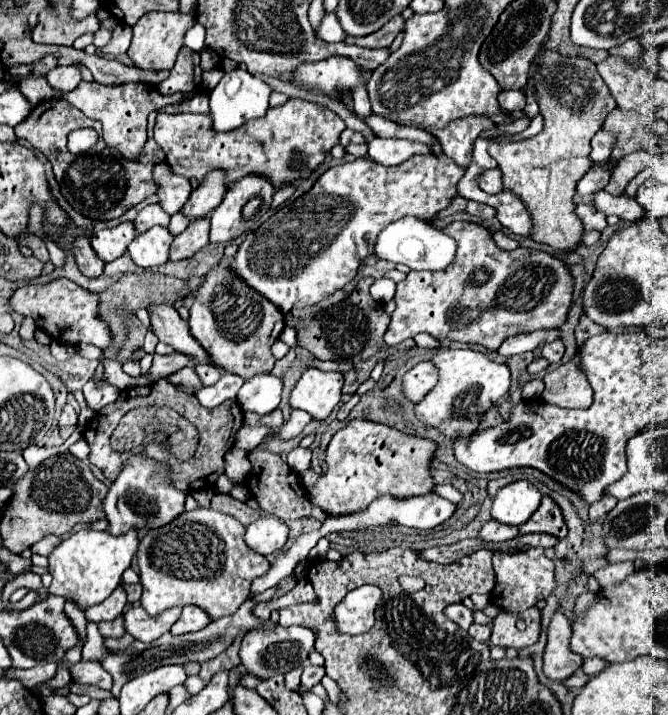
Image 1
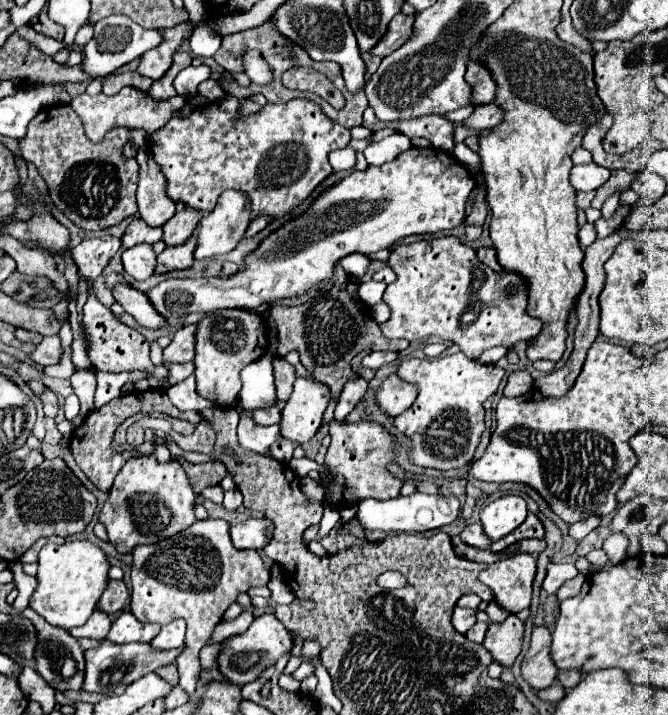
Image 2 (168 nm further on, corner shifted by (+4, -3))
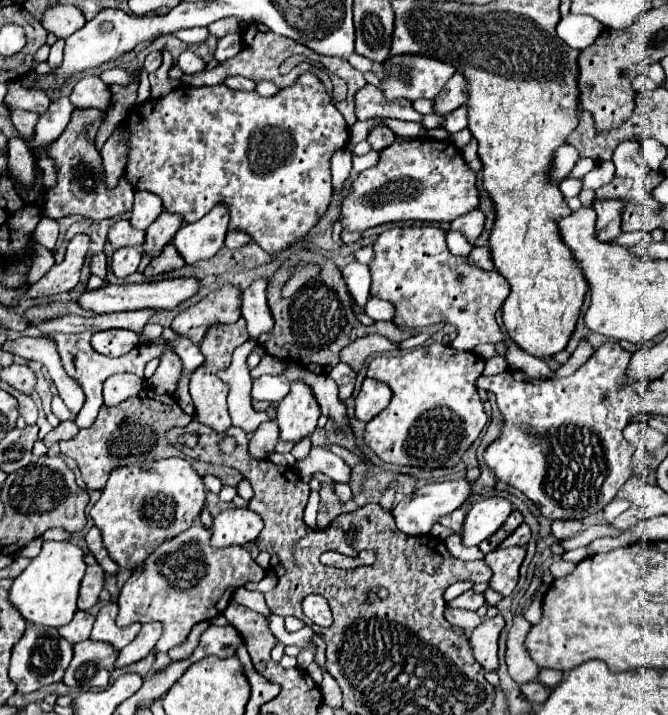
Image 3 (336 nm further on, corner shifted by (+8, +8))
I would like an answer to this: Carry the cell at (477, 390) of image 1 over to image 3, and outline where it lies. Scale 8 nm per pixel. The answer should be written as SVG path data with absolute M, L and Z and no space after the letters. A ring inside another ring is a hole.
M431 343L417 349L409 349L401 355L375 357L367 367L367 377L379 379L393 389L393 399L385 411L373 417L365 429L367 445L387 463L417 465L417 467L453 467L461 461L463 453L479 437L487 423L483 403L477 393L477 379L483 375L485 359L473 351L457 351L451 345Z

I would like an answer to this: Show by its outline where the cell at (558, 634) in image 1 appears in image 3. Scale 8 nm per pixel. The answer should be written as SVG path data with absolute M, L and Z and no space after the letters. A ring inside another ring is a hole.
M515 615L513 627L507 635L507 653L505 661L509 667L509 675L521 685L535 681L539 675L539 665L527 657L527 649L523 649L523 641L527 637L527 629L531 629L531 623L523 615Z

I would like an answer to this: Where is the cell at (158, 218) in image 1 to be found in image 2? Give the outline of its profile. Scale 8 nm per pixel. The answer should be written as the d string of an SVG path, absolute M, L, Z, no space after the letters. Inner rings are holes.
M137 218L127 226L127 230L121 238L121 244L127 250L137 244L155 244L161 240L161 236L163 236L161 228L147 228L147 224L143 224L143 220Z

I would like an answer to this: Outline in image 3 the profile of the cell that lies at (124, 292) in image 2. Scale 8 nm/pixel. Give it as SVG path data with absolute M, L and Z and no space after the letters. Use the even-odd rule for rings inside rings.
M95 253L91 257L91 273L97 275L97 277L101 277L107 283L107 271L109 271L109 263L107 263L105 253Z

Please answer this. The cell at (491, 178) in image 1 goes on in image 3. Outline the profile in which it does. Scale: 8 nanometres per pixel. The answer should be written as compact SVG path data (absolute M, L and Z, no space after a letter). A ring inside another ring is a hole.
M475 209L475 211L465 213L465 215L461 215L459 219L455 219L455 221L451 223L451 229L463 231L463 233L467 235L467 239L473 243L473 241L481 235L481 231L483 231L483 221L485 221L483 213L481 213L479 209Z

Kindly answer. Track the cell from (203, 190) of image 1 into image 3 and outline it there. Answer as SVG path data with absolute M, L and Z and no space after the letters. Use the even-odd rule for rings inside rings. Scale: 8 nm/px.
M163 211L163 213L151 223L151 227L147 227L143 251L149 253L151 257L157 257L159 251L175 237L175 233L179 231L181 225L183 225L183 217L179 217L177 213L167 213L167 211Z

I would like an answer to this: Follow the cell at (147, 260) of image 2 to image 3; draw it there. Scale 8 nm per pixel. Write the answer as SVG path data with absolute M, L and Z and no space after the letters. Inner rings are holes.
M123 247L123 249L117 249L113 253L109 269L117 277L127 277L127 275L131 275L131 273L137 271L139 261L141 261L141 251L139 249L135 249L135 247Z

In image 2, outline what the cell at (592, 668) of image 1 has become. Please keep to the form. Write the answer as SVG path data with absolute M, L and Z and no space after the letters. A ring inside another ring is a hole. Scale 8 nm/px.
M559 672L557 674L557 682L563 688L571 688L571 686L579 684L579 680L581 680L581 672Z

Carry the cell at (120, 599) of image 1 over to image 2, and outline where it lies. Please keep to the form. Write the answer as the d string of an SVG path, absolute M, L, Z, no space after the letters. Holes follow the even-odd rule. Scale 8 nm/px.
M95 610L91 614L91 618L79 626L79 628L71 628L69 634L73 638L93 638L93 640L105 640L107 632L109 632L109 626L111 626L111 618L105 614L105 612L99 612Z

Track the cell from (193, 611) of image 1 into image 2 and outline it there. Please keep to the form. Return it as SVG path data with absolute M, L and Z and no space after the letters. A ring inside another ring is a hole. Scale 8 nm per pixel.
M175 620L161 628L161 632L155 636L155 640L151 640L151 648L173 650L173 648L179 648L183 644L183 640L185 640L185 624L183 624L183 620Z

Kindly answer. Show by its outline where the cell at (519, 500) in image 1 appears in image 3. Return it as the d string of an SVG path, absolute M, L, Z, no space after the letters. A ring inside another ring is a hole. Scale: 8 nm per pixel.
M487 497L477 501L465 517L463 525L463 543L465 545L479 545L483 539L491 537L503 521L511 515L513 503L505 497Z

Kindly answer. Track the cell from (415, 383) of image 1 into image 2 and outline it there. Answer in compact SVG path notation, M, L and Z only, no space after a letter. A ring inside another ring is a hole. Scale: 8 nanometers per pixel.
M391 374L375 392L375 402L387 416L395 418L415 402L415 388Z

